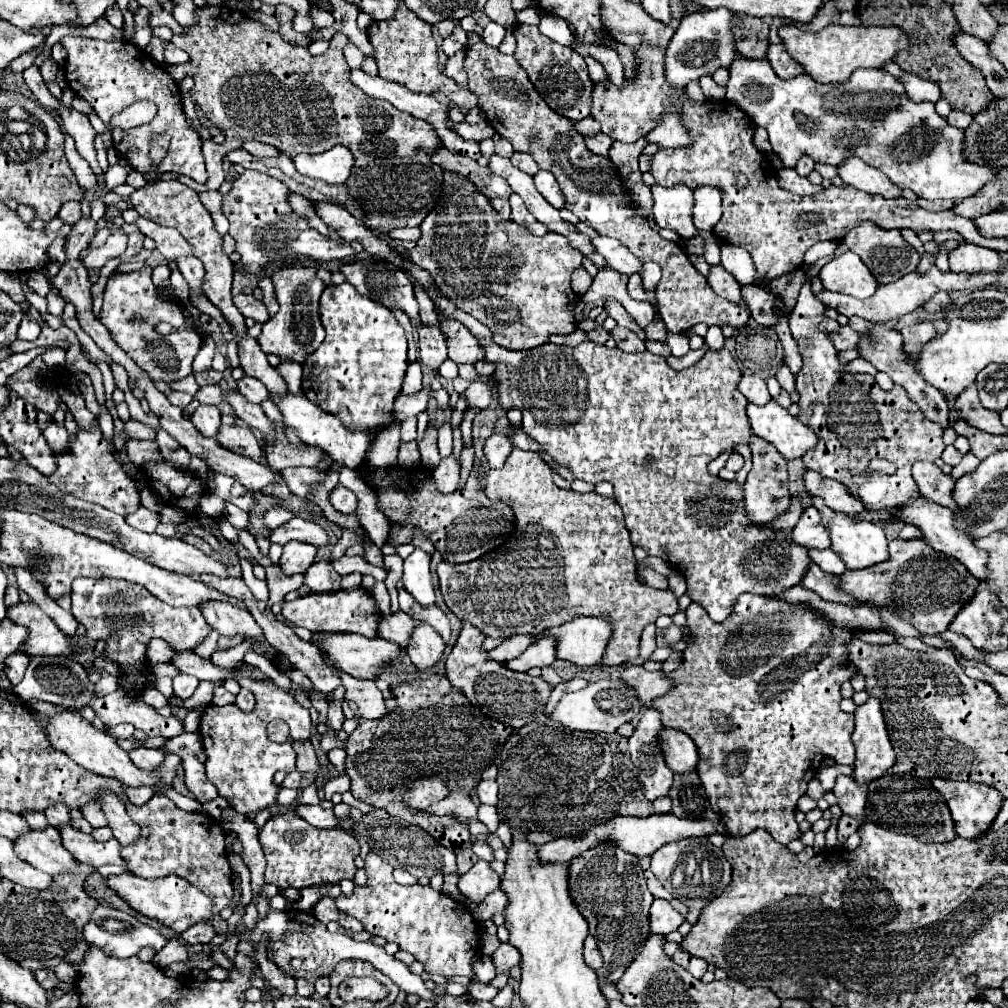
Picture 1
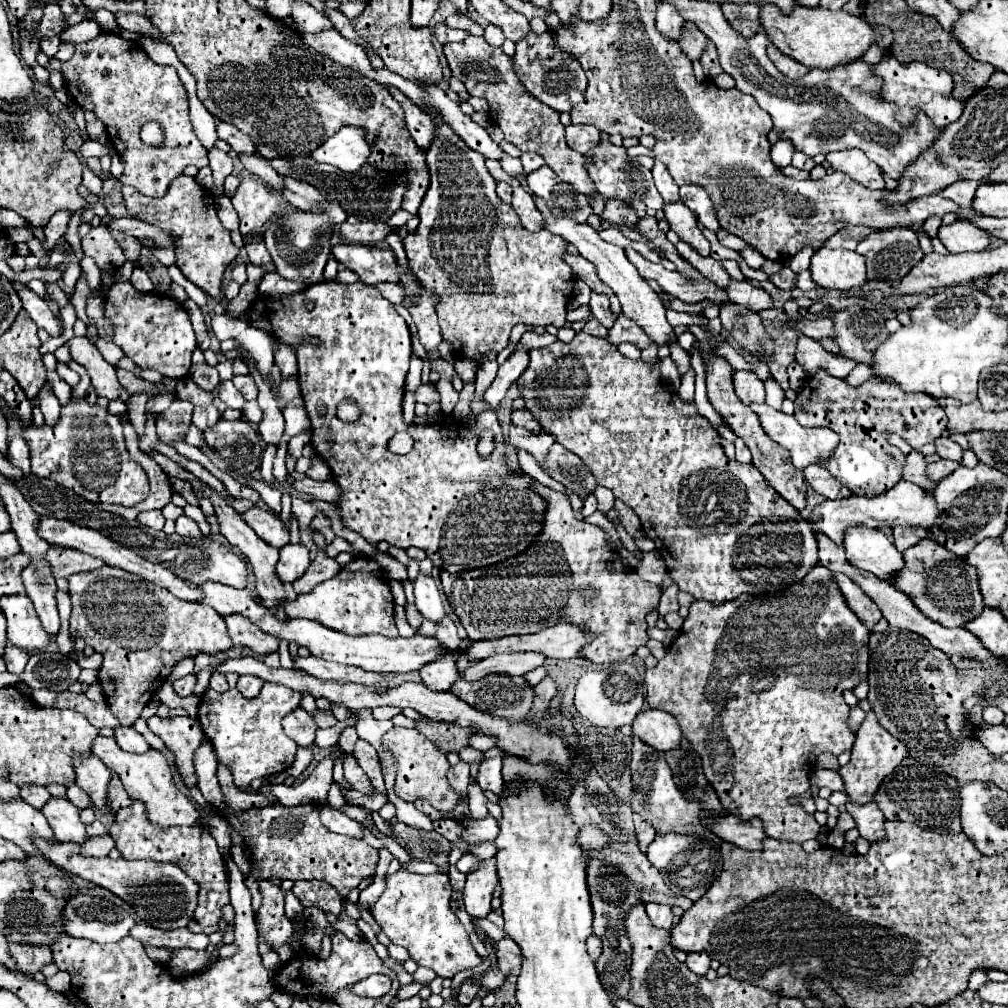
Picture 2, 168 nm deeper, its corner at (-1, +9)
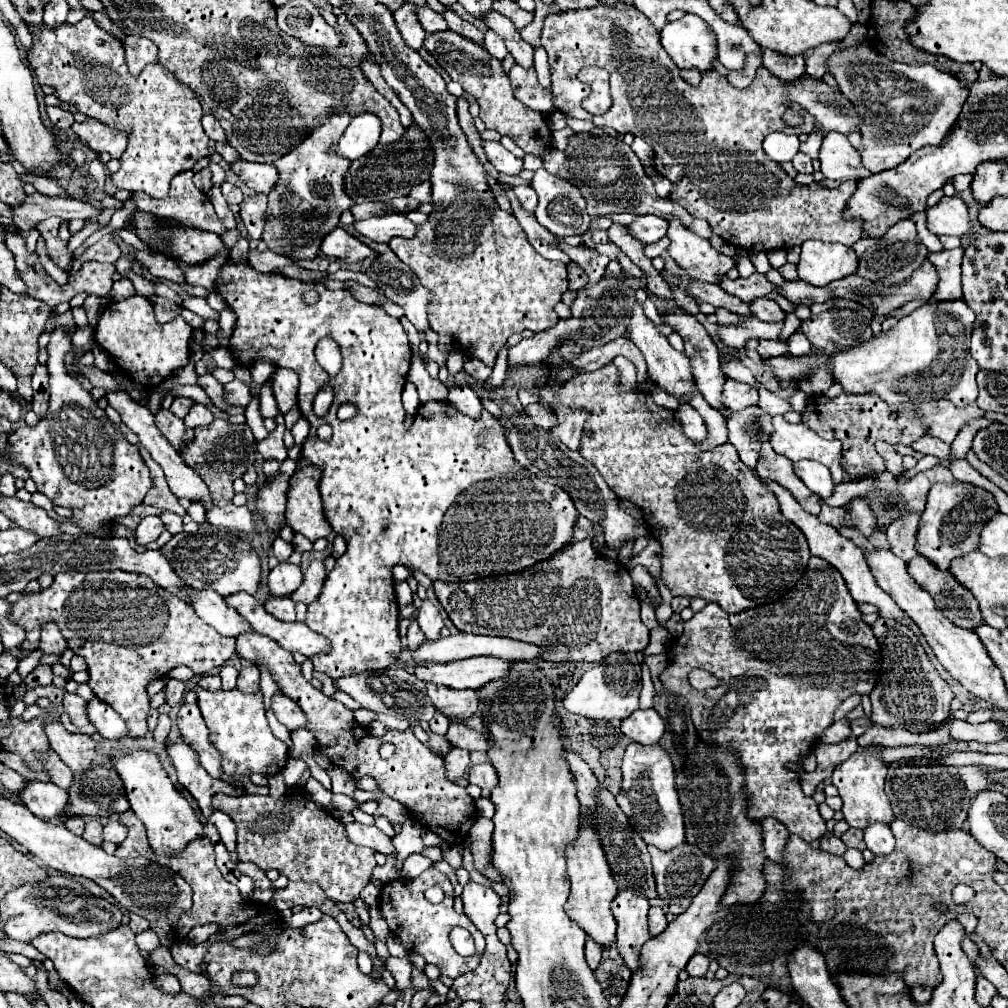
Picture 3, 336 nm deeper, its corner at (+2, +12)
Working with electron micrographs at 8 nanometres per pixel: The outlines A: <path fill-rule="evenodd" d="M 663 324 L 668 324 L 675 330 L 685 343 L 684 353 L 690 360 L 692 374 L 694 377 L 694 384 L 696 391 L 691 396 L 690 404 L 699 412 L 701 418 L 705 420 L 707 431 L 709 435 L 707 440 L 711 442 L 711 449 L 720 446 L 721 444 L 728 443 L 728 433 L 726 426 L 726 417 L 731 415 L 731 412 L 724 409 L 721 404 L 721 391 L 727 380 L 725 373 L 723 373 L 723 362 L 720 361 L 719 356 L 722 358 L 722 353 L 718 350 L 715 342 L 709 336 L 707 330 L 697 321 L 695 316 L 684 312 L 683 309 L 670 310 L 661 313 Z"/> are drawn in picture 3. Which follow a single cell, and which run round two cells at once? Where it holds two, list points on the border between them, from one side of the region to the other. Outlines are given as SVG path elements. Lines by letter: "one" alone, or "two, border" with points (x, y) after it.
A: two, border (696, 391), (711, 406), (726, 416)

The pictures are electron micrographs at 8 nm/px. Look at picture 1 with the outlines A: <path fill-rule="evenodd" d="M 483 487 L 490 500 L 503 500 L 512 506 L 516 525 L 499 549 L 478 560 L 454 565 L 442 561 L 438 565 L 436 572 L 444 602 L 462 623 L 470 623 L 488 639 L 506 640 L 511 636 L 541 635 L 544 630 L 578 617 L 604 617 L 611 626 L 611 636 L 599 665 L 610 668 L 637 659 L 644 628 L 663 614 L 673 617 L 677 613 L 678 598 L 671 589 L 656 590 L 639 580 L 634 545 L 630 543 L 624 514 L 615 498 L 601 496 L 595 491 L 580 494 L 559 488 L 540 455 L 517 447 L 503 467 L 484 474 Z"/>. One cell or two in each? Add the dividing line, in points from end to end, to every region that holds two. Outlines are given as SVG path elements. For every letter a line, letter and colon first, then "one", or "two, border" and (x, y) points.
A: one

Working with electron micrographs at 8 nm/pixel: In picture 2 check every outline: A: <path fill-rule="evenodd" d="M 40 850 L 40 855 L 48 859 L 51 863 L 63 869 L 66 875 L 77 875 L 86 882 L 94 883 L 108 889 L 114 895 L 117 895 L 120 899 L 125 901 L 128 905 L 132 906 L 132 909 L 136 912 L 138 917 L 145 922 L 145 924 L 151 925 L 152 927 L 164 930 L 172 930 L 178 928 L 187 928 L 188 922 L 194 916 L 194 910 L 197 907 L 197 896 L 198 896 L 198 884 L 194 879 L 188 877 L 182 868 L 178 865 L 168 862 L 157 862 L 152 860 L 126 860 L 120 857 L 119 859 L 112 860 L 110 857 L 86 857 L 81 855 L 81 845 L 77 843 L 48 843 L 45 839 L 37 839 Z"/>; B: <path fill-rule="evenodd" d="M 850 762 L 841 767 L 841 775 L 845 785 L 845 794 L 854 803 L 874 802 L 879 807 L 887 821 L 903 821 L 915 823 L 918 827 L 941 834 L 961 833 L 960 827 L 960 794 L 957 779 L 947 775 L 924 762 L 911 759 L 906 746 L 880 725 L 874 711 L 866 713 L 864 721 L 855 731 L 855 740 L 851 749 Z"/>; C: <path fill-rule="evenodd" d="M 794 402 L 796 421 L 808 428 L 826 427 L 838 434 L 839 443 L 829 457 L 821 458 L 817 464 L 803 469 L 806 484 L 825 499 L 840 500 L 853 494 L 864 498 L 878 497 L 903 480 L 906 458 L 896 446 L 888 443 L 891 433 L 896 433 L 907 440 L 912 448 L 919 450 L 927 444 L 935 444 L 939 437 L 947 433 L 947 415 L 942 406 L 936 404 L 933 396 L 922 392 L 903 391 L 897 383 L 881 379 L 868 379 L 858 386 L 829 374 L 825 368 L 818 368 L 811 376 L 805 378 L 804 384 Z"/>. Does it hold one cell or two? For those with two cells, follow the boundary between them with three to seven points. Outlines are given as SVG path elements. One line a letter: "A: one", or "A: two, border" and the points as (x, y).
A: one
B: two, border (908, 756), (879, 783), (872, 796), (873, 801)
C: two, border (817, 464), (825, 468), (853, 493)

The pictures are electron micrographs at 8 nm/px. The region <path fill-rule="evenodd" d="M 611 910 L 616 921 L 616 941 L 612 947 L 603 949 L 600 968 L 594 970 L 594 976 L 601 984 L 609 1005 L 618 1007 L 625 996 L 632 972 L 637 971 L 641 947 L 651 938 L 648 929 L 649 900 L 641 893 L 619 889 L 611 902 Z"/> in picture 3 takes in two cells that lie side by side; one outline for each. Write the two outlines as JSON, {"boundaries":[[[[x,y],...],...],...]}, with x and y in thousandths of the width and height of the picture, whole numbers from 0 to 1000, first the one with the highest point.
{"boundaries":[[[[614,882],[606,895],[606,903],[611,914],[609,937],[622,960],[631,964],[636,939],[646,931],[643,922],[644,893],[636,886]]],[[[609,936],[607,939],[598,941],[595,960],[589,962],[589,968],[596,976],[604,997],[613,999],[622,983],[627,964],[622,960]]]]}

